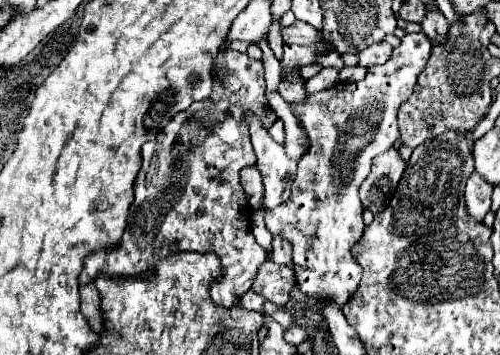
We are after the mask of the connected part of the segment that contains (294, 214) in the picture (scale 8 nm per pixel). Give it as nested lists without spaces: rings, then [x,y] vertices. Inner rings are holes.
[[[408,33],[402,37],[400,45],[392,51],[390,59],[382,65],[372,65],[362,81],[354,83],[336,83],[334,87],[308,95],[308,101],[294,109],[292,113],[298,117],[304,127],[310,147],[306,155],[298,161],[298,173],[292,183],[292,197],[278,205],[272,211],[266,211],[266,227],[272,235],[280,235],[292,243],[292,261],[294,273],[300,289],[314,299],[334,299],[338,305],[344,305],[362,279],[362,267],[352,259],[350,247],[362,237],[362,203],[358,197],[362,181],[370,175],[370,167],[374,157],[392,149],[400,137],[396,111],[402,101],[406,101],[416,85],[418,75],[426,67],[426,61],[432,51],[432,41],[420,33]]]

